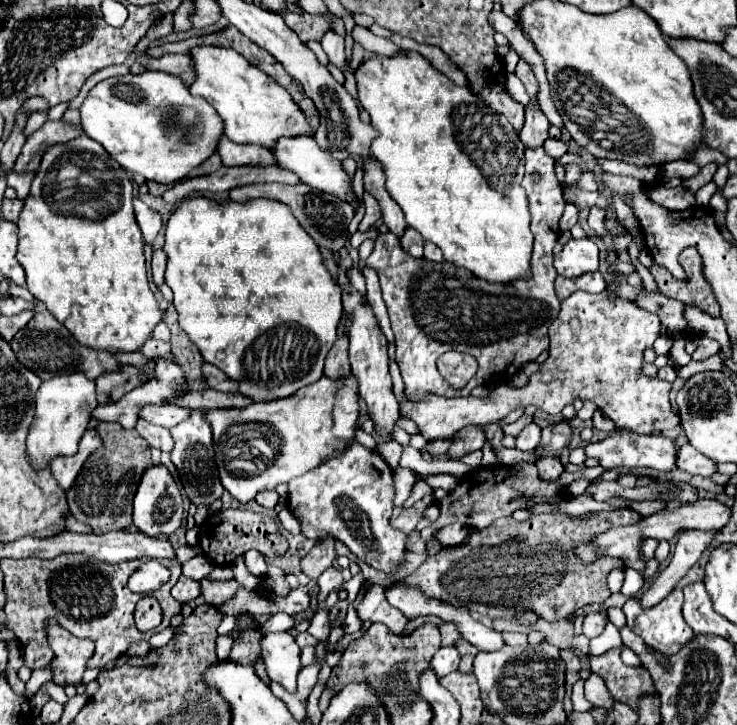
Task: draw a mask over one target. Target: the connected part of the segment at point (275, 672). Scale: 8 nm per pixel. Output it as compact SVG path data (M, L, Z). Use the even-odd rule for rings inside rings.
M269 633L261 639L261 655L267 663L267 673L273 681L279 681L289 693L297 691L297 673L299 663L299 645L291 633Z

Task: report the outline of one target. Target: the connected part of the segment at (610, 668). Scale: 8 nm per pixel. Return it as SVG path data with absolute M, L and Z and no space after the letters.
M609 649L603 655L591 655L591 671L599 673L615 701L627 703L629 707L637 705L637 697L641 693L655 691L653 681L649 677L649 671L643 667L637 667L637 675L633 675L633 667L625 665L619 657L619 649Z

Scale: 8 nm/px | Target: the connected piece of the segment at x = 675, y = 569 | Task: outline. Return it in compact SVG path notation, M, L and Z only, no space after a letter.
M688 530L679 535L679 541L675 545L675 551L671 555L669 567L659 573L657 581L639 598L643 607L652 607L659 603L659 599L669 593L677 585L677 581L687 573L689 567L697 563L701 553L707 549L707 545L715 539L717 531Z

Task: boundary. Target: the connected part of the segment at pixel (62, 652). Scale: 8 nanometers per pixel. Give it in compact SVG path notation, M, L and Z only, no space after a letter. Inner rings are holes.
M49 625L45 631L49 637L49 647L55 653L53 681L57 685L79 683L87 669L89 657L93 657L93 641L73 637L67 629L61 629L61 625Z

